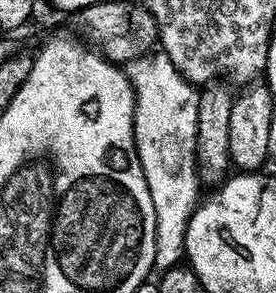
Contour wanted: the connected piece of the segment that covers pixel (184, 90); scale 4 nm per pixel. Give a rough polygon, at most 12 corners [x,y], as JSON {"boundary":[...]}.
{"boundary":[[164,52],[129,63],[155,275],[200,201],[198,95]]}

